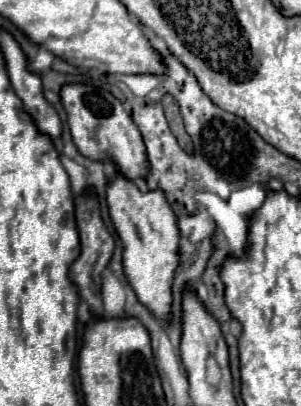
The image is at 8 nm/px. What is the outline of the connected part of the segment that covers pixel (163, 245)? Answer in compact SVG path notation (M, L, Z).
M120 170L108 180L108 208L110 218L116 226L116 232L124 246L124 274L132 288L136 290L138 300L154 312L158 320L168 320L172 304L172 278L178 266L178 228L176 216L166 202L162 190L142 192L136 182L128 180Z

